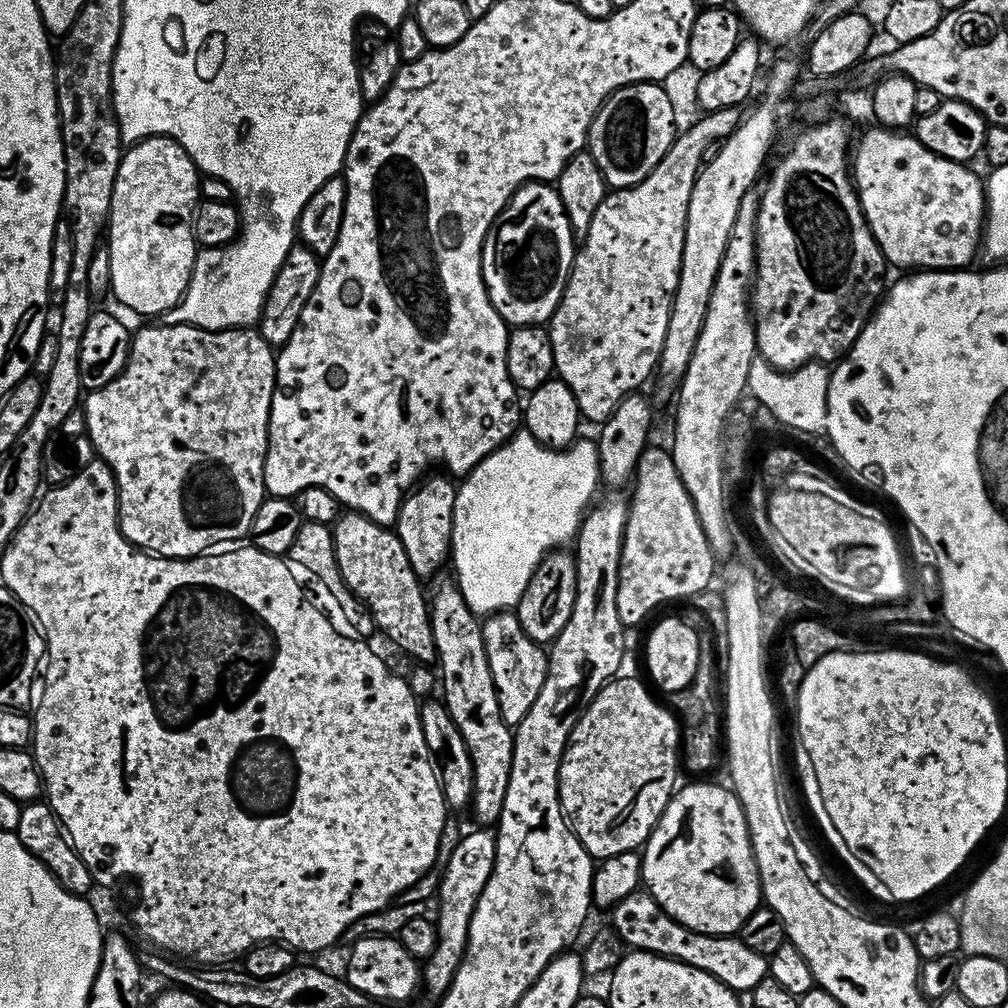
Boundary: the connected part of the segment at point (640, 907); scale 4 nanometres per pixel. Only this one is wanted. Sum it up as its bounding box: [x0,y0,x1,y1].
[610,890,769,994]

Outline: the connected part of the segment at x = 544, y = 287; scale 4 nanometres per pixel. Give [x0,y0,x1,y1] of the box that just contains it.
[480,182,574,326]

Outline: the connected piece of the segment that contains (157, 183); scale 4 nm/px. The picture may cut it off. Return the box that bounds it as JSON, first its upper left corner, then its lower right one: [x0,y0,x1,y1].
[106,136,202,316]

